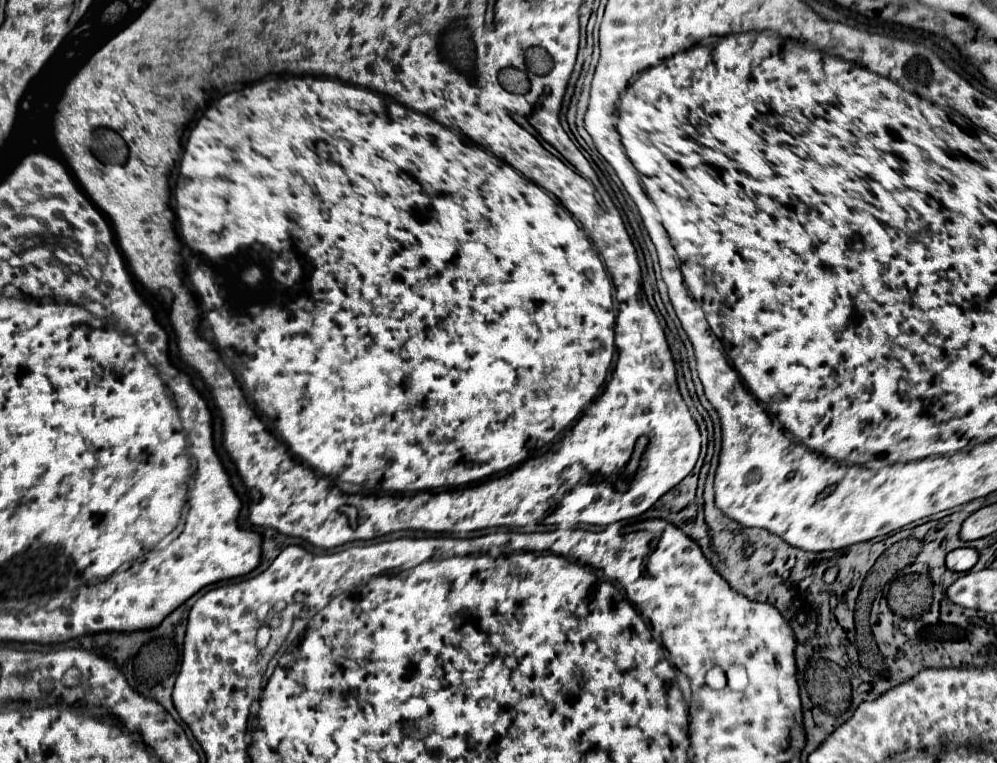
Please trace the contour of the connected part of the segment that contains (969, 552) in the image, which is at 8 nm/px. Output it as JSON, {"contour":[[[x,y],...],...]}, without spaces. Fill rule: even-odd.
{"contour":[[[956,548],[956,550],[948,552],[946,566],[954,572],[966,572],[978,562],[978,558],[980,558],[980,554],[974,548]]]}

